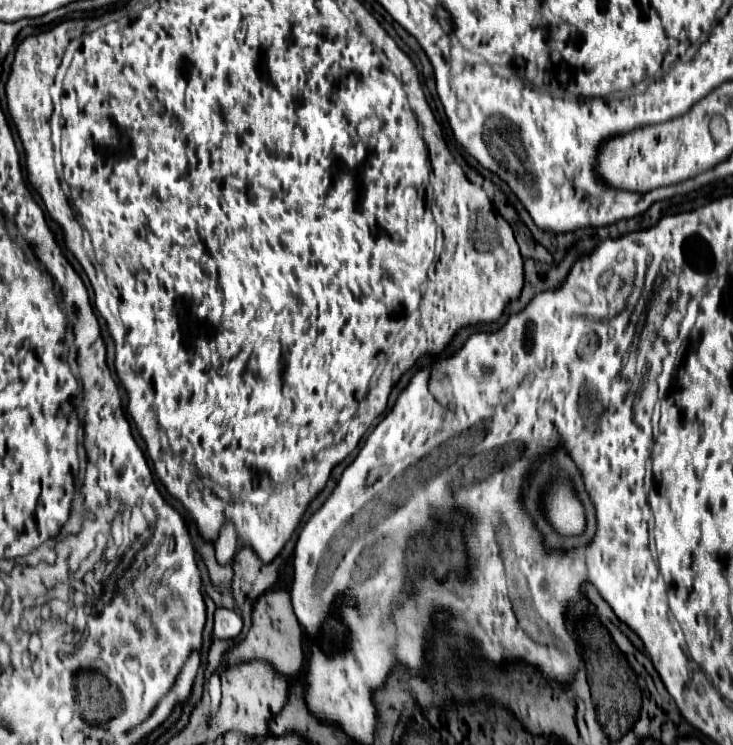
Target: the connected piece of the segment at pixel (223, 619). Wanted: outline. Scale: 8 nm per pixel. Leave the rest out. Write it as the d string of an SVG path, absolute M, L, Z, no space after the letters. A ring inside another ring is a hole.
M216 613L214 615L214 635L218 639L234 639L242 631L240 613Z

